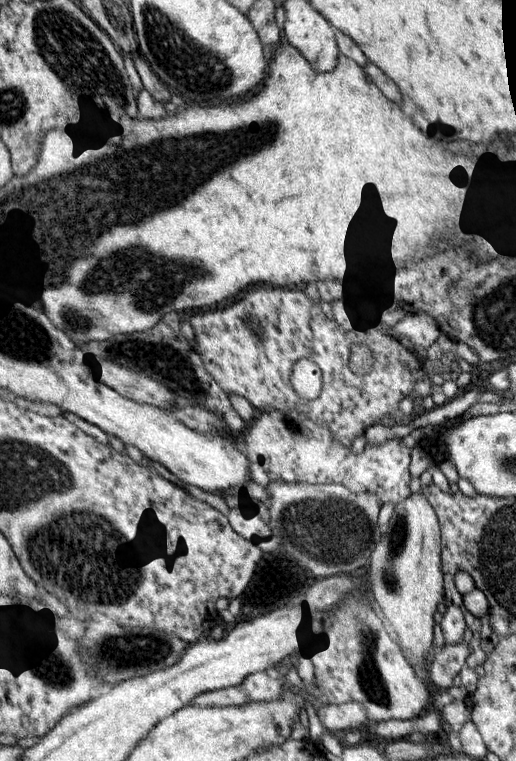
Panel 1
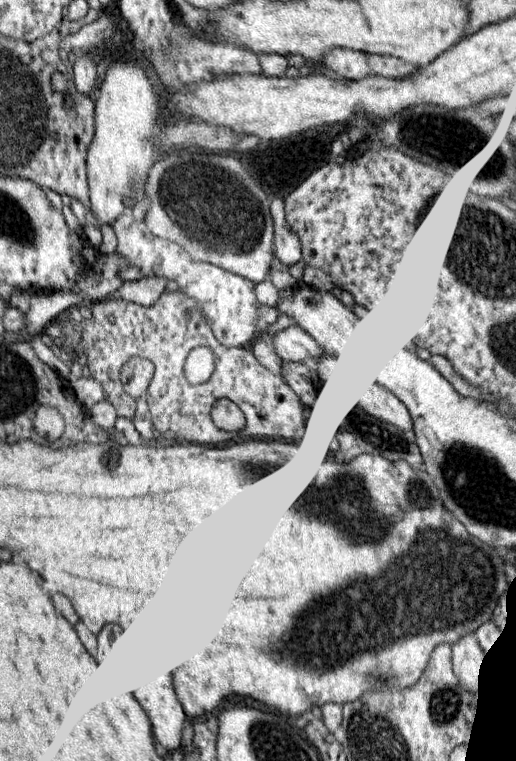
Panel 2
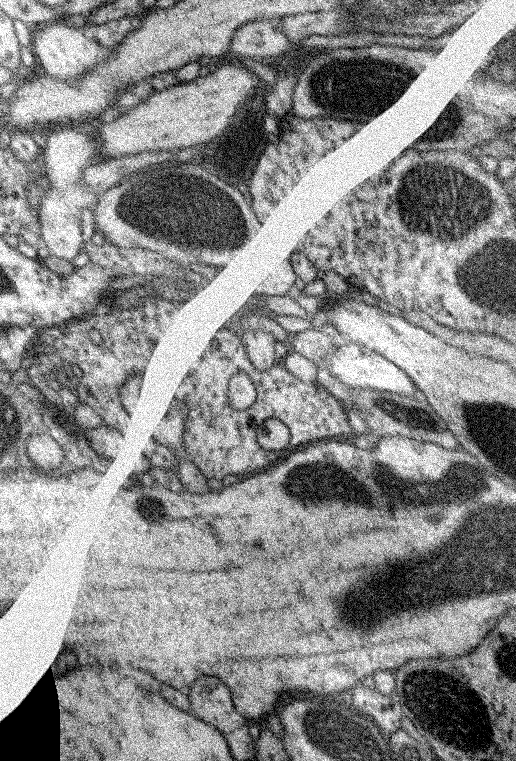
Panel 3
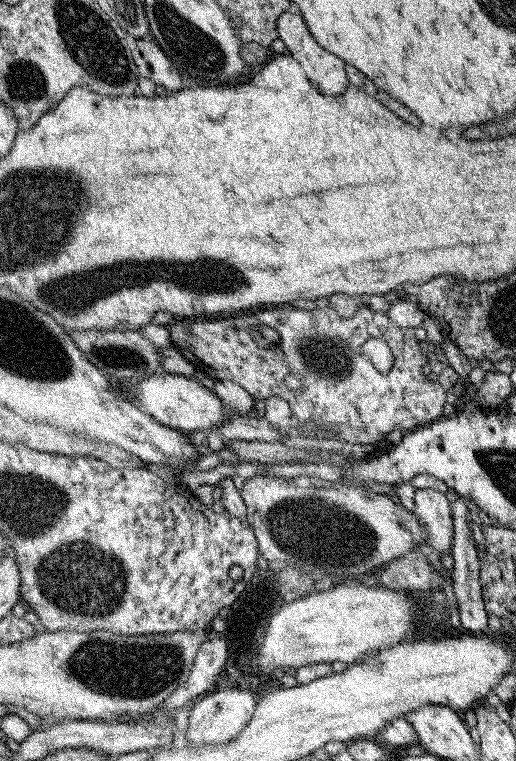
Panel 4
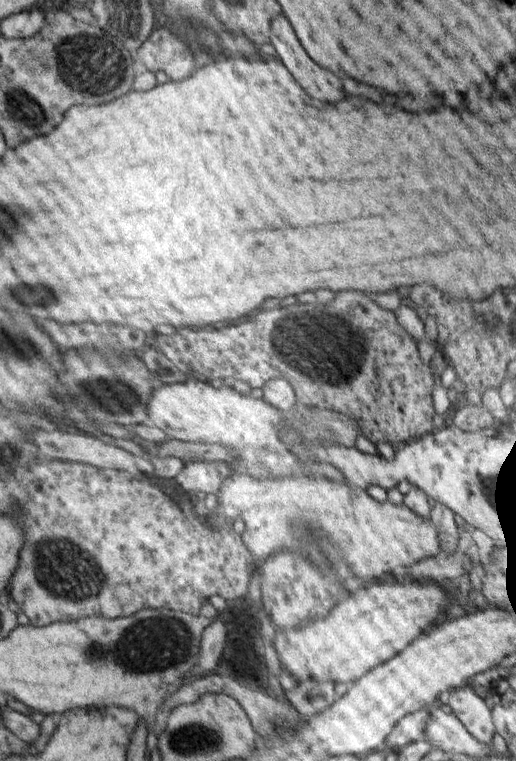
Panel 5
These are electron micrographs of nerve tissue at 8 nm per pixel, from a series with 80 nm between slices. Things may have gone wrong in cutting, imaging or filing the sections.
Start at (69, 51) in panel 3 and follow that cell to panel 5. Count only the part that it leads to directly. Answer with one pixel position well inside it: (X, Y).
(442, 731)

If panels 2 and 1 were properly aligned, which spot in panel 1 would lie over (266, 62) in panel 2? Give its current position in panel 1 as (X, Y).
(307, 664)

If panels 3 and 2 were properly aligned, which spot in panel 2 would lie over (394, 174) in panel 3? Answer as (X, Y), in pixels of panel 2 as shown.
(422, 193)

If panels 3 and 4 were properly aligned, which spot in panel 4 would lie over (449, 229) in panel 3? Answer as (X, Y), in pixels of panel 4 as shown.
(79, 549)

